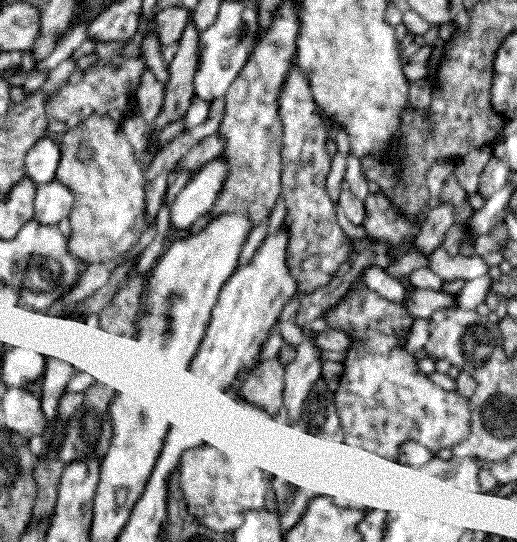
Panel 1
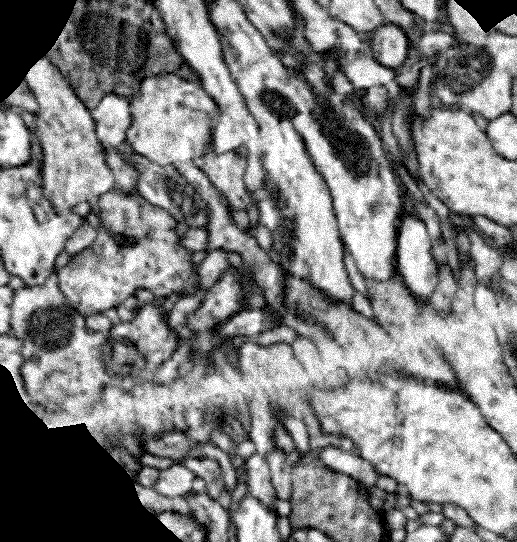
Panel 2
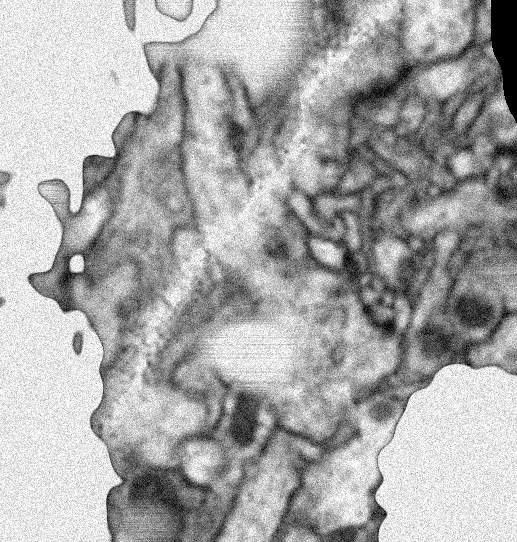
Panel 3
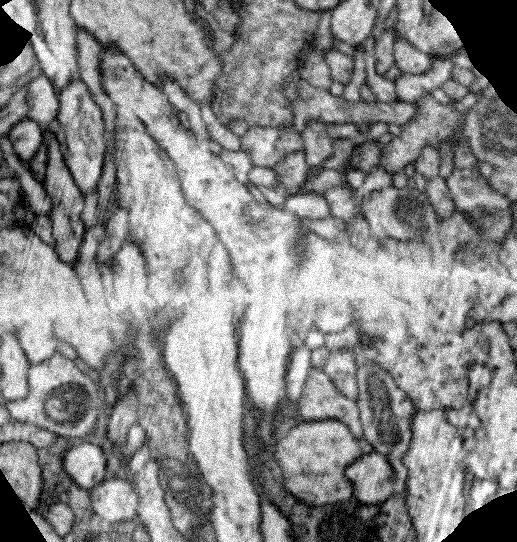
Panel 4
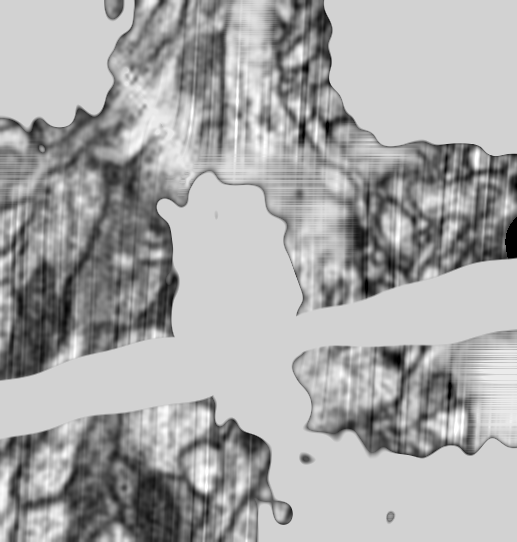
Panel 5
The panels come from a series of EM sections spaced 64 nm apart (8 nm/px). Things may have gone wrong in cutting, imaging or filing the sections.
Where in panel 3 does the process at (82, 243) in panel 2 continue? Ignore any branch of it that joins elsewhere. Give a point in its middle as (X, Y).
(345, 434)

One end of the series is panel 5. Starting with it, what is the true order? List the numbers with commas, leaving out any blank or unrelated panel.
5, 3, 4, 1, 2

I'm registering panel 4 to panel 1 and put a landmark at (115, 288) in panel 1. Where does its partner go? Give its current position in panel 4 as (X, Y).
(140, 383)

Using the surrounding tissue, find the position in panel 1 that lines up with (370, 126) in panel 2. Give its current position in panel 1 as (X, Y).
(144, 298)

